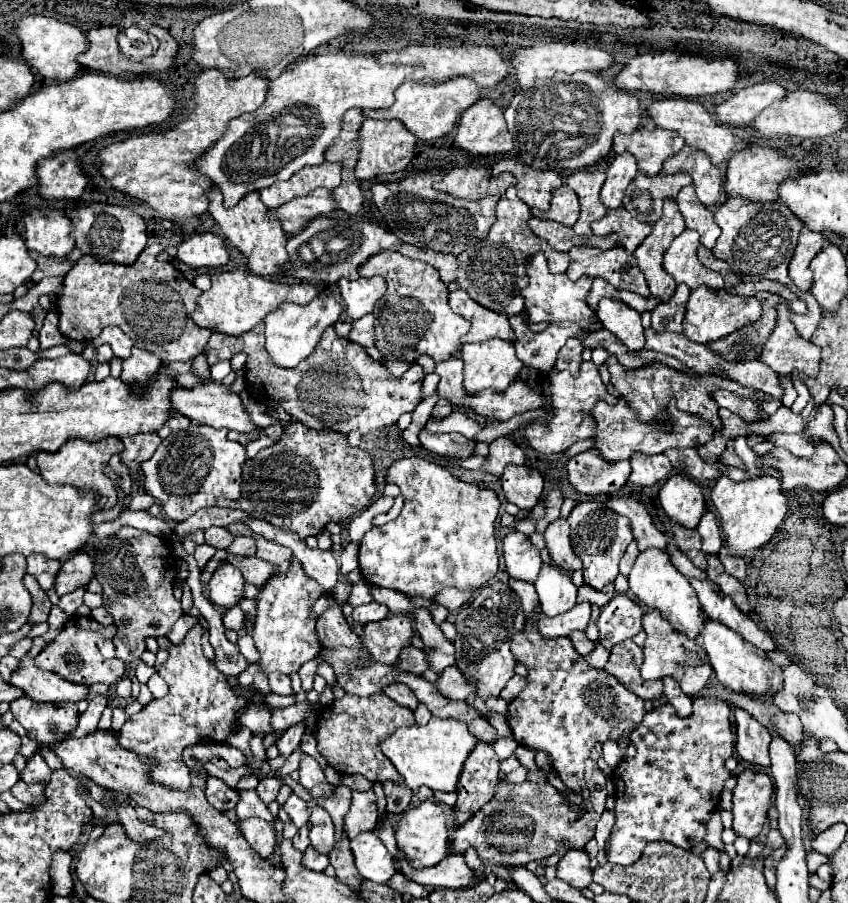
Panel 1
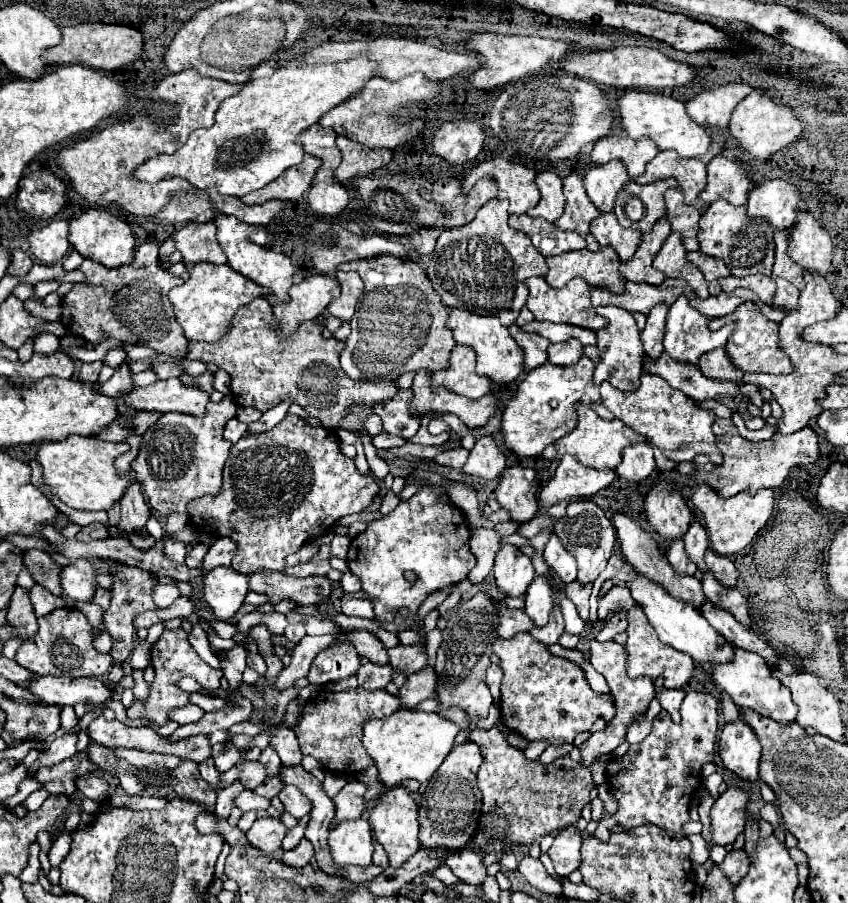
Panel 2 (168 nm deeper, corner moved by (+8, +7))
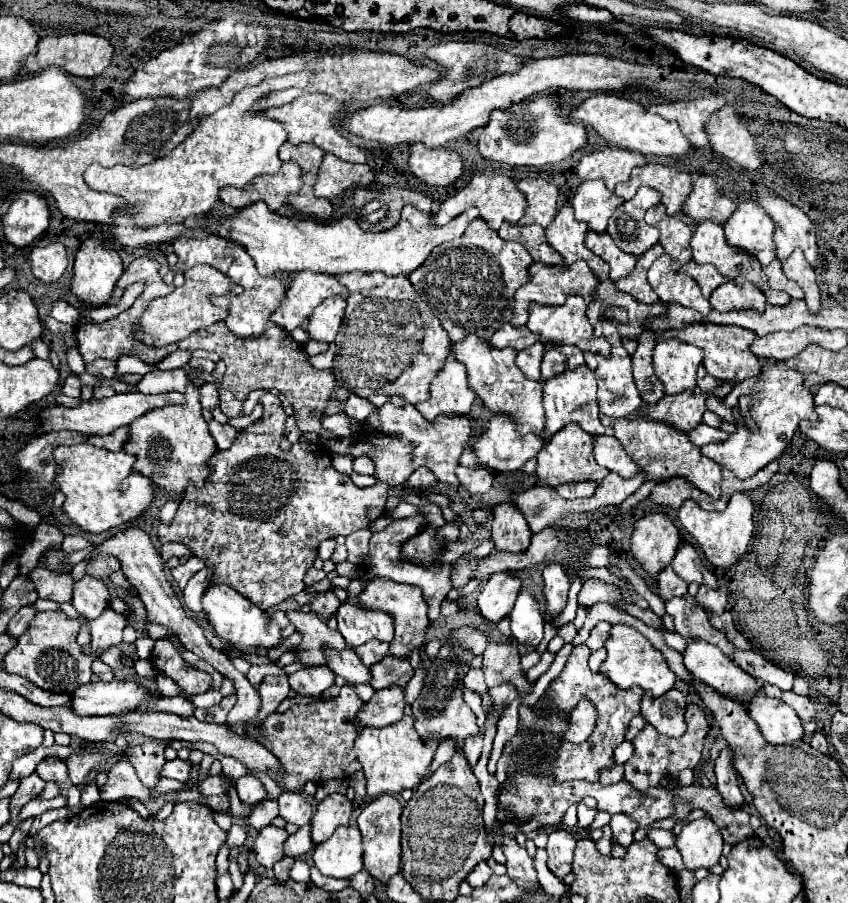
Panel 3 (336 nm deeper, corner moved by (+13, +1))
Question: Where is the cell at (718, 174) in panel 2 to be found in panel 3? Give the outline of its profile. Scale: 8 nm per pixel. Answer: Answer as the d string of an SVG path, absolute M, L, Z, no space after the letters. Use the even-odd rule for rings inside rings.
M694 174L694 190L684 202L684 214L696 222L704 218L726 224L726 220L736 210L736 202L718 188L714 174Z

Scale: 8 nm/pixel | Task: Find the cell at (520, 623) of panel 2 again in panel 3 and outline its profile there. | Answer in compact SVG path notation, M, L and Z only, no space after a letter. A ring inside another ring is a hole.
M462 626L462 628L452 630L450 638L452 638L454 644L464 646L466 650L470 650L470 652L476 654L476 656L482 656L486 644L490 642L484 632L480 632L478 628L472 628L472 626Z

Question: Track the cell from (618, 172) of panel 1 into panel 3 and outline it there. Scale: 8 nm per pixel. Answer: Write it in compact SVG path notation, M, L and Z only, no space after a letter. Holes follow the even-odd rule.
M586 180L578 186L572 206L576 220L584 220L596 232L604 232L608 218L622 202L620 196L606 188L604 180Z

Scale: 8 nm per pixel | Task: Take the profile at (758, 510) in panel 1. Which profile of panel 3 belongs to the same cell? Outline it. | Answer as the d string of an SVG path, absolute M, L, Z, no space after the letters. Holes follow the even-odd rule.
M734 494L724 512L706 512L694 500L686 500L678 510L680 524L688 530L688 534L694 536L694 542L702 548L706 560L712 566L720 566L720 568L732 566L746 552L754 532L752 516L754 516L754 504L748 494Z

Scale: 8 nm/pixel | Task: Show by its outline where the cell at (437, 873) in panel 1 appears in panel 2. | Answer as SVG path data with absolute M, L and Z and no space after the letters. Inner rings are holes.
M463 848L455 854L451 854L445 864L467 884L483 884L485 878L487 878L487 868L483 864L483 858L485 858L485 852L481 852L479 848Z

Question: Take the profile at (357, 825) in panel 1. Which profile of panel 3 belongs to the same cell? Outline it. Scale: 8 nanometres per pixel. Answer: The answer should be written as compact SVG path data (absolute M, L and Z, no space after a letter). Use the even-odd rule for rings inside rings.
M330 794L320 804L312 818L312 842L320 844L332 836L338 826L348 826L352 802L342 794Z

